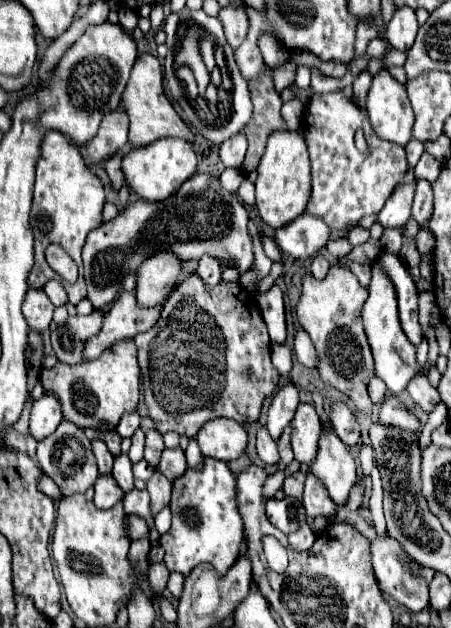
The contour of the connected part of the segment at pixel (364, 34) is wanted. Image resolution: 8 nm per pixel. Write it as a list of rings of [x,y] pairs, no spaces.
[[[367,22],[357,24],[357,50],[354,51],[353,59],[357,60],[357,58],[361,58],[365,54],[367,42],[371,38],[375,38],[375,36],[377,36],[377,32],[375,32],[375,28],[371,24],[367,24]]]

